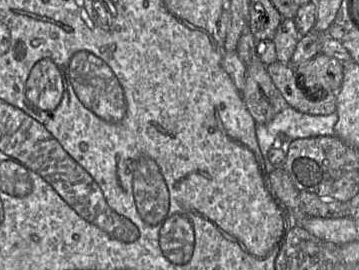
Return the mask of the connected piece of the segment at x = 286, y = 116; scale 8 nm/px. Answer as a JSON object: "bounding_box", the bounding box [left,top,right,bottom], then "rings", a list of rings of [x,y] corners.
{"bounding_box":[255,106,336,160],"rings":[[[290,106],[285,107],[266,124],[255,123],[255,133],[263,160],[269,150],[289,140],[317,136],[334,136],[336,112],[329,115],[309,115]]]}

